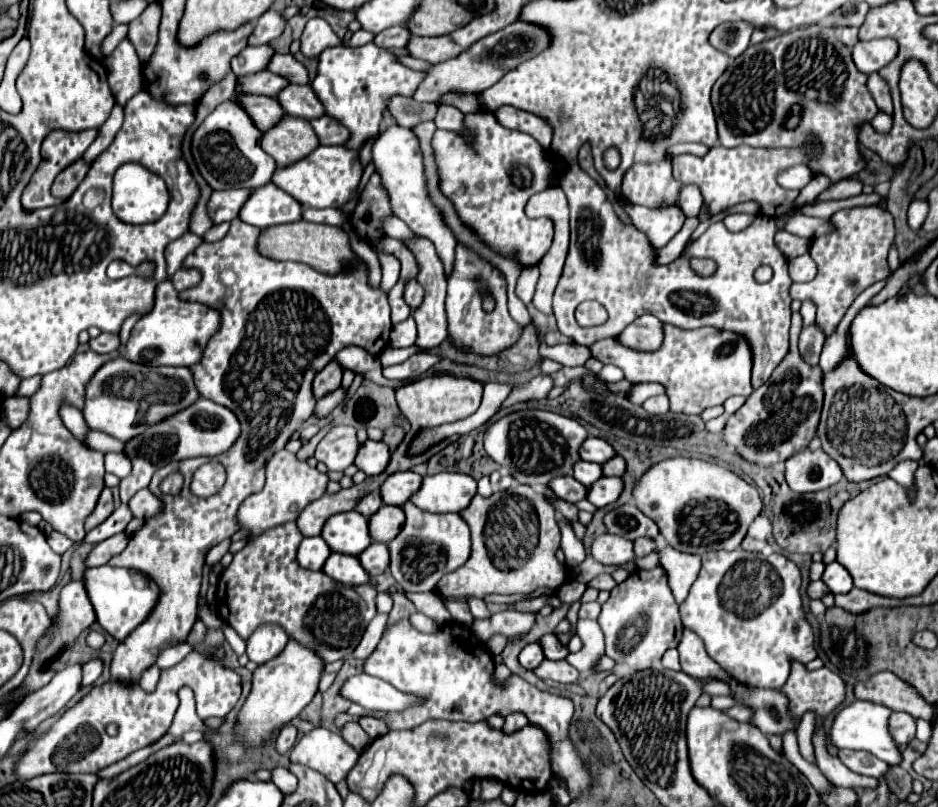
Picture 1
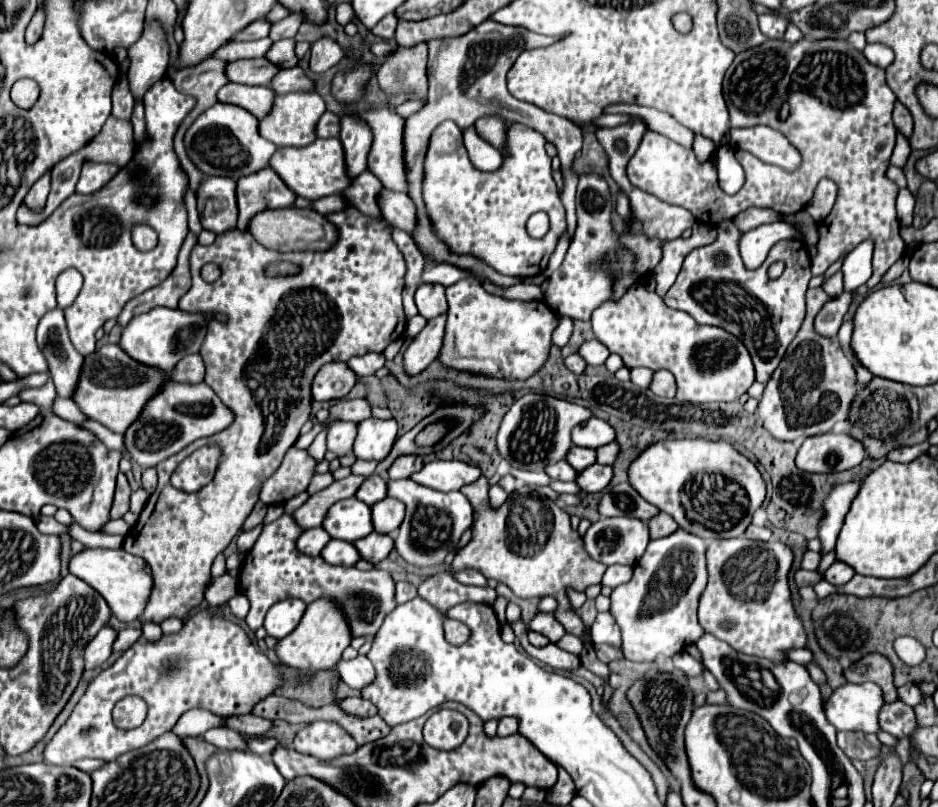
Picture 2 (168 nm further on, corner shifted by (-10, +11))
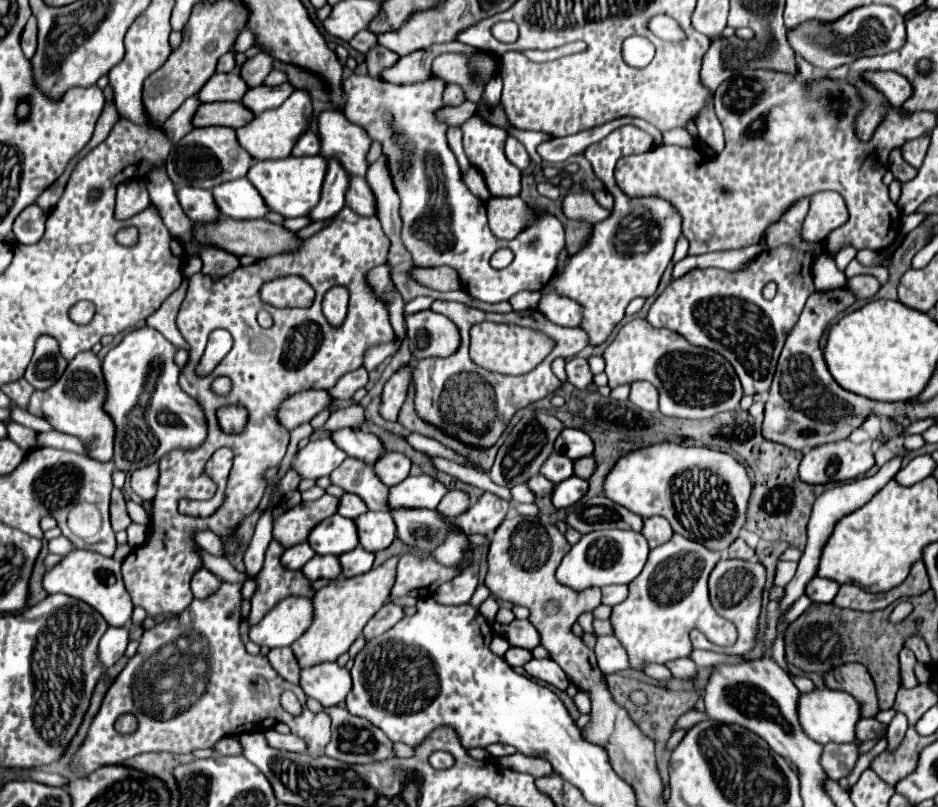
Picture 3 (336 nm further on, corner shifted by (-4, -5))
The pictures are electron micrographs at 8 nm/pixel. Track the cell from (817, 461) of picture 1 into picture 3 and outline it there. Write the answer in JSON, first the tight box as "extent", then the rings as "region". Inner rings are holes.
{"extent":[800,440,874,484],"region":[[[840,440],[822,444],[804,454],[800,462],[800,480],[806,484],[826,484],[852,480],[874,466],[872,442],[854,444]]]}

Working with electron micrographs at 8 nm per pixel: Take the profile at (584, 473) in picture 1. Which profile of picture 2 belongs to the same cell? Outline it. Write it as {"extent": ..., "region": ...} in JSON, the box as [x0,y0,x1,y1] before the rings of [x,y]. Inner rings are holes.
{"extent":[566,446,596,470],"region":[[[572,446],[570,448],[570,452],[566,454],[566,460],[568,460],[568,464],[574,468],[574,470],[584,470],[584,468],[588,468],[590,464],[594,464],[596,462],[596,452],[592,450],[592,448],[580,448],[580,446]]]}

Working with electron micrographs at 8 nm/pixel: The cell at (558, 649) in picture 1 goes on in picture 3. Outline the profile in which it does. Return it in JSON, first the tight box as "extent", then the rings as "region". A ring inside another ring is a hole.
{"extent":[492,620,540,650],"region":[[[514,620],[508,626],[500,626],[496,622],[492,628],[496,634],[504,634],[508,638],[510,646],[520,646],[520,648],[528,648],[528,650],[534,650],[536,646],[540,646],[540,634],[528,620]]]}

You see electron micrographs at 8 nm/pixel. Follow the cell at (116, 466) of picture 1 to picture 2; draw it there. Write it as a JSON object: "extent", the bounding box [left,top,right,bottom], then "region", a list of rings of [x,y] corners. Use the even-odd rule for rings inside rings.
{"extent":[78,420,126,456],"region":[[[84,420],[84,422],[78,424],[78,426],[80,426],[80,428],[86,428],[86,430],[90,430],[90,432],[94,432],[94,436],[98,436],[98,440],[100,440],[106,448],[110,448],[110,450],[120,450],[120,452],[126,456],[124,436],[110,432],[106,426],[98,424],[96,420]]]}

